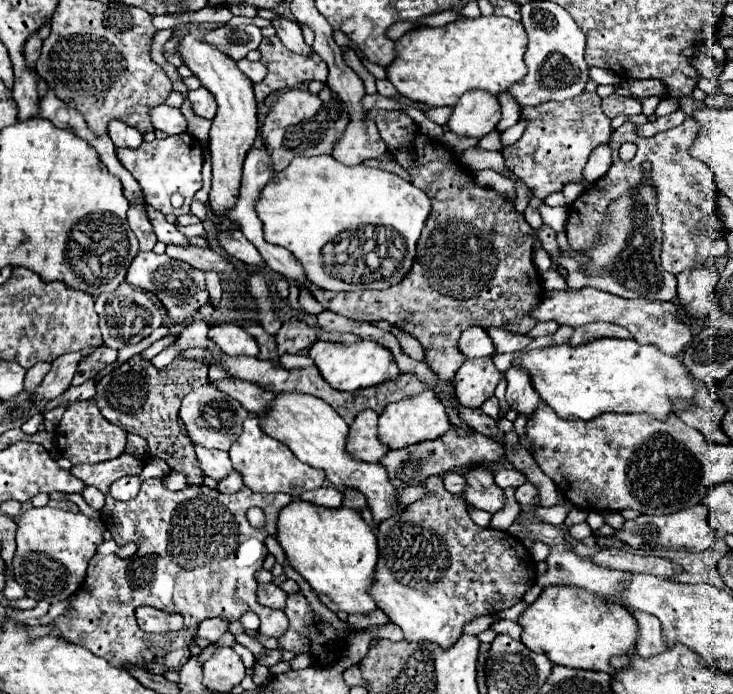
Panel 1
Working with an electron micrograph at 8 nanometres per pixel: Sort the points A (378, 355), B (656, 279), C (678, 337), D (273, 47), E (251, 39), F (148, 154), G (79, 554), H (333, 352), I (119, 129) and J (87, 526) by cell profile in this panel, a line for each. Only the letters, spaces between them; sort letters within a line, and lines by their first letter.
A H
B
C
D
E
F
G J
I

